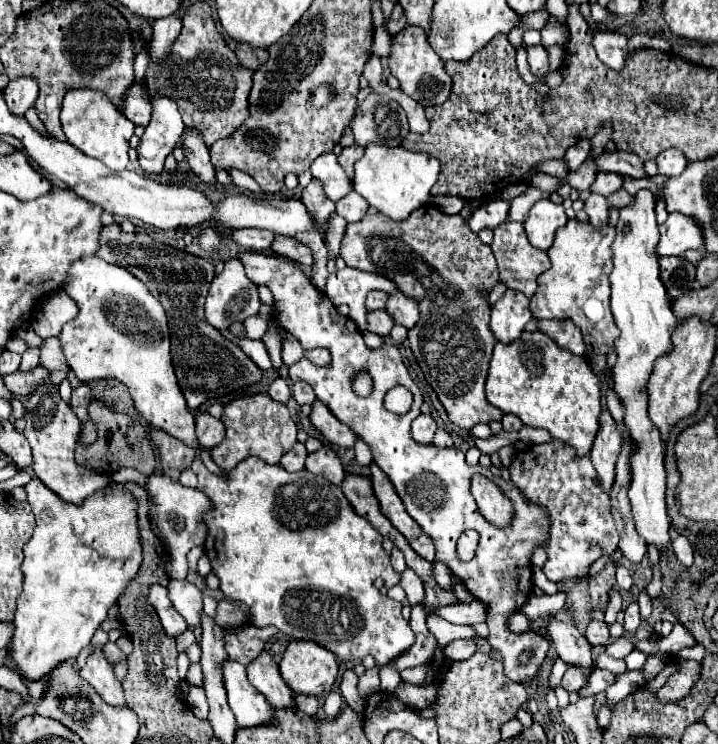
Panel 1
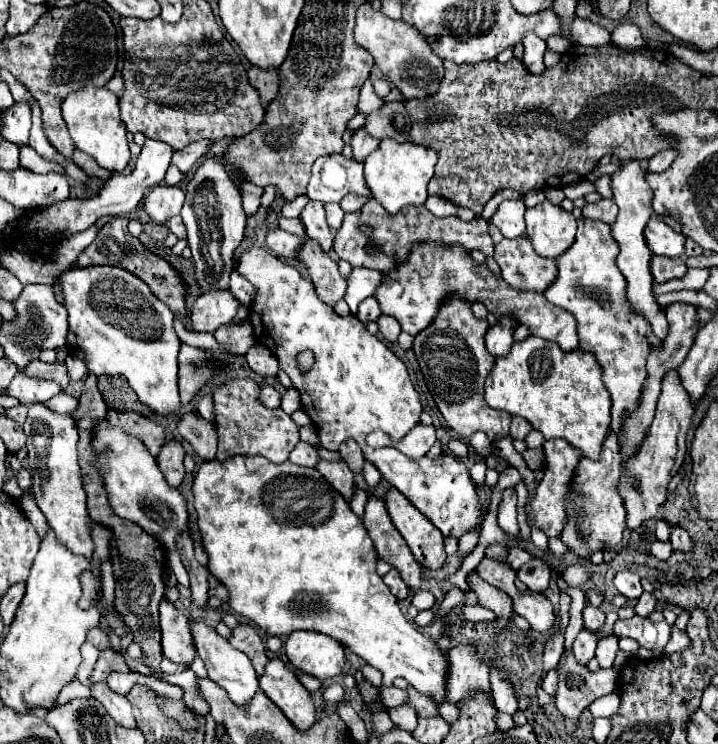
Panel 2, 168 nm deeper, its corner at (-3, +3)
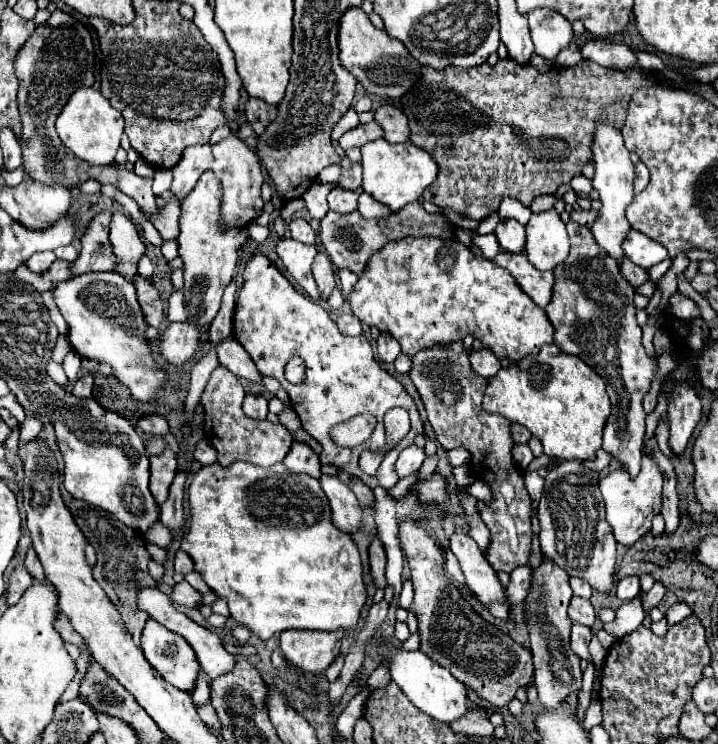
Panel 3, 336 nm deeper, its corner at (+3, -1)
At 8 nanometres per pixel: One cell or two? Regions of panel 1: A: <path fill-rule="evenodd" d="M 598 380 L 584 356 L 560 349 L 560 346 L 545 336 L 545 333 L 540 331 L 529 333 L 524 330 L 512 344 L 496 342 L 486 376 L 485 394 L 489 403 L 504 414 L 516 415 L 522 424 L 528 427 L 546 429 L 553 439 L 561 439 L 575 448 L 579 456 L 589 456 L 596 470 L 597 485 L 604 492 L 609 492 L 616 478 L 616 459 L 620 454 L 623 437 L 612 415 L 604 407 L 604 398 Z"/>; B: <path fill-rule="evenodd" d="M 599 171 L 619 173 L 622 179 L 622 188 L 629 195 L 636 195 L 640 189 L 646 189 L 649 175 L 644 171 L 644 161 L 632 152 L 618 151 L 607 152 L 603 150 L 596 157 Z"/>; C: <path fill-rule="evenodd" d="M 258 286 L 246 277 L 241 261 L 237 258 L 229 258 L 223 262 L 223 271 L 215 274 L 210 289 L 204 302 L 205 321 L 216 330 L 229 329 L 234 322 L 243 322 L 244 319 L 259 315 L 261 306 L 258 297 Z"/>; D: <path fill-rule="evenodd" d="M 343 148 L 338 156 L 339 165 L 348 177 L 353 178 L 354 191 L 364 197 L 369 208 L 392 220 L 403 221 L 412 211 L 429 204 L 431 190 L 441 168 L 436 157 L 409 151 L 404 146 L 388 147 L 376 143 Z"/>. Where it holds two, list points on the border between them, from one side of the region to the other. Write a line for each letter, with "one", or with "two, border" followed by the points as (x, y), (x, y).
A: two, border (604, 407), (598, 418), (598, 431), (591, 444), (589, 455)
B: two, border (620, 174), (634, 177), (648, 179)
C: one
D: two, border (365, 146), (362, 156), (354, 164), (353, 177)

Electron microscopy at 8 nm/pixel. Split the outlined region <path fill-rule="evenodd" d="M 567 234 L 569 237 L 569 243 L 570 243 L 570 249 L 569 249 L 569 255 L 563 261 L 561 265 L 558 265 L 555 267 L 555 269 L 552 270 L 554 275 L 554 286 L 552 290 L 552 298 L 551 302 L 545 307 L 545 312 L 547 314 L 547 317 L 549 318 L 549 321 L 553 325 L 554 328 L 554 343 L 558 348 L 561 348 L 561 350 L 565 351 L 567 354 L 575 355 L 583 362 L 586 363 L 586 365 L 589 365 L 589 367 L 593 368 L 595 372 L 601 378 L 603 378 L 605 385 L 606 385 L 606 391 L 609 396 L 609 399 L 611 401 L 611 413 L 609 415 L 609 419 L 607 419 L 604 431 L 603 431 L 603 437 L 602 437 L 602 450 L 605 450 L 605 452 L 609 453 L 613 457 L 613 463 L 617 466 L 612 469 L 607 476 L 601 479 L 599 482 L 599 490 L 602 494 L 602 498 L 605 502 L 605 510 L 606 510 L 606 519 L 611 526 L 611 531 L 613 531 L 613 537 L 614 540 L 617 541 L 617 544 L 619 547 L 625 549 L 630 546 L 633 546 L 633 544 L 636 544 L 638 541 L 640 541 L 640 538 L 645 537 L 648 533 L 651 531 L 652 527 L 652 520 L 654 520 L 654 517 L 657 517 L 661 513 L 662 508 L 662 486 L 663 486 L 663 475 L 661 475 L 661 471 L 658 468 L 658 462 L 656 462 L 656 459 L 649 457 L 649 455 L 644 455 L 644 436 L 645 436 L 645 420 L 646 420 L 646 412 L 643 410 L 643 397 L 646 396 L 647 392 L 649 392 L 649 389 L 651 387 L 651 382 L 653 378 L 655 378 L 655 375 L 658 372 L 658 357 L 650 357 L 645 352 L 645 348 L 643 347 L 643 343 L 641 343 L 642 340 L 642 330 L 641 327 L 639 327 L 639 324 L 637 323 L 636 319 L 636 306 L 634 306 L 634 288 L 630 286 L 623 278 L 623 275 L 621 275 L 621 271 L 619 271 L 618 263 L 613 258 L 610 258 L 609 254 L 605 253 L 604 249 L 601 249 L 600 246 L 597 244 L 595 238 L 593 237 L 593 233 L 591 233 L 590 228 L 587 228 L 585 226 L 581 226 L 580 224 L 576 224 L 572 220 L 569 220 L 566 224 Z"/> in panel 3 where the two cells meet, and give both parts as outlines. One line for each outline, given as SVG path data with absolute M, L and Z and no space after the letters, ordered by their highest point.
M569 220L566 229L570 243L569 255L561 265L552 270L555 280L552 298L544 310L553 325L556 346L567 354L581 358L603 378L612 408L603 431L602 450L609 453L613 457L613 463L623 467L630 474L630 478L637 477L644 455L643 438L646 432L643 397L649 392L651 382L658 372L658 357L651 358L645 353L641 343L642 330L637 323L634 306L636 293L621 275L617 261L600 248L590 228Z
M642 456L639 475L630 478L623 467L616 466L599 482L599 490L605 502L606 519L613 531L614 540L625 549L640 541L651 531L652 520L661 513L663 475L656 459Z

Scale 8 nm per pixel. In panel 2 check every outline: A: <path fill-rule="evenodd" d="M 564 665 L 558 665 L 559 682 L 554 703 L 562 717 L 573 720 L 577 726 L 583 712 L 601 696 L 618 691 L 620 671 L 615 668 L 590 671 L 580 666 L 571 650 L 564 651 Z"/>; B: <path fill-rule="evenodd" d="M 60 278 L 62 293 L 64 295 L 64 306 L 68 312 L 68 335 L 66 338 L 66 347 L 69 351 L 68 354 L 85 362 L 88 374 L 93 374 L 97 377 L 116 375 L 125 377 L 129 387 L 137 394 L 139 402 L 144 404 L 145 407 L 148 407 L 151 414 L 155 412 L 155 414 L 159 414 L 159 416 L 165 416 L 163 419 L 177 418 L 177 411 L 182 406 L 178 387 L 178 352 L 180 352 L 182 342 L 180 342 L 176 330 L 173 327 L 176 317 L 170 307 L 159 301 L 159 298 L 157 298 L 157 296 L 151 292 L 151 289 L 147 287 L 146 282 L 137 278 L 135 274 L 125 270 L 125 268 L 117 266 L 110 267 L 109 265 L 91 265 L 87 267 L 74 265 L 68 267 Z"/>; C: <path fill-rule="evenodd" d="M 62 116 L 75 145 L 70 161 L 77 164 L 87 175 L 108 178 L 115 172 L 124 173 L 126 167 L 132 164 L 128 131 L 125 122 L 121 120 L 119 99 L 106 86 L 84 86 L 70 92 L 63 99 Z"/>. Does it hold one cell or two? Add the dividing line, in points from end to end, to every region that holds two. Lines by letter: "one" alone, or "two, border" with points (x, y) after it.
A: one
B: one
C: two, border (75, 147), (88, 153), (102, 167), (112, 172)

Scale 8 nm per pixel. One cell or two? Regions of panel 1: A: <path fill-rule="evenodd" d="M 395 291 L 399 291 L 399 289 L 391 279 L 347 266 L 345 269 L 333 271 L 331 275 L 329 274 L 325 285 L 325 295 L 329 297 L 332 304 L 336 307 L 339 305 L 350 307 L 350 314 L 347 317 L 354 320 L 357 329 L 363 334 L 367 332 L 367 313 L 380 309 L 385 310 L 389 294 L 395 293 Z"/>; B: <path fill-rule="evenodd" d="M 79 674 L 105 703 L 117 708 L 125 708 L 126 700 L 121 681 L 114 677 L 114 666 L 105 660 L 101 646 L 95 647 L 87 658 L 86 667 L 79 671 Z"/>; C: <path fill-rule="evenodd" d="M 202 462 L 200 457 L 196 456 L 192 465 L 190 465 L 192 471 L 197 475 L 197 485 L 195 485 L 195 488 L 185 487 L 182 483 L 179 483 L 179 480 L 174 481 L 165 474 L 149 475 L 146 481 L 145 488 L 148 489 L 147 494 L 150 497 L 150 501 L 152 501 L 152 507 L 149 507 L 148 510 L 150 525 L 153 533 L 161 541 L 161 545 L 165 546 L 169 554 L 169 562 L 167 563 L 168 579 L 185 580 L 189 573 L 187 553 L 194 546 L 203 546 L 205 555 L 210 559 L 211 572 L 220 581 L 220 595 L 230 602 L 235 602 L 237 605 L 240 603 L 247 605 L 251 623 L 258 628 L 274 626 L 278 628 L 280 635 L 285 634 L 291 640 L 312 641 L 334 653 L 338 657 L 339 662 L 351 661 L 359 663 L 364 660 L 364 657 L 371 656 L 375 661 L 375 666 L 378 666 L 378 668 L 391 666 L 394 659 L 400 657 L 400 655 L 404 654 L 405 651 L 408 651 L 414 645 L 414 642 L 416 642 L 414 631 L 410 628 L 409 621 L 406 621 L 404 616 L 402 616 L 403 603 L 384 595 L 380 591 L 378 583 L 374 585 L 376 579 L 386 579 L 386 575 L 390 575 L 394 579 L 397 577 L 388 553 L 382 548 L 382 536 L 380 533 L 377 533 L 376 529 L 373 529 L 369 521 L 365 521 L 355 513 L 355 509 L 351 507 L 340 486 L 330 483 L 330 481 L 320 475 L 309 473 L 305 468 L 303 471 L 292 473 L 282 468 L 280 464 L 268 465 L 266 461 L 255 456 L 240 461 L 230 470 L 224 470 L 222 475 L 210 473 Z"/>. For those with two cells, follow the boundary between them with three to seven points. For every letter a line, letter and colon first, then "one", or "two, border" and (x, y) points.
A: two, border (388, 294), (382, 290), (371, 290), (365, 296), (364, 301), (367, 312)
B: one
C: two, border (194, 488), (208, 499), (209, 504), (202, 514), (207, 531), (203, 545)

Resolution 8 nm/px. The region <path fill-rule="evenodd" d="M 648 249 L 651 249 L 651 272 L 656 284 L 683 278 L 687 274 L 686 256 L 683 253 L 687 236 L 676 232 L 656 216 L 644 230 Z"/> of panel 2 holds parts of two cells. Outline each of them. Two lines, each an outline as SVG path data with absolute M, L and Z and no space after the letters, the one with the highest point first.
M656 216L647 223L644 237L652 255L668 257L681 257L681 255L684 255L683 250L687 236L682 232L676 232Z
M652 255L651 272L656 284L665 284L669 280L683 278L687 274L686 256L668 257Z

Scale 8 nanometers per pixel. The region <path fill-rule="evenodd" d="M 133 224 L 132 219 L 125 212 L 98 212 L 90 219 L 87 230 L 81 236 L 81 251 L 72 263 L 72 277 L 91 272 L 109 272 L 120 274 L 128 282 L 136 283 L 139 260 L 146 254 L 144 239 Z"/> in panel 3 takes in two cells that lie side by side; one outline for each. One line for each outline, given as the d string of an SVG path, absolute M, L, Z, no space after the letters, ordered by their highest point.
M98 212L90 219L87 230L81 236L81 251L72 263L72 277L91 272L113 271L116 258L109 240L111 212Z
M125 212L112 213L109 240L116 258L112 273L120 274L131 283L136 283L135 278L139 275L137 264L143 254L146 254L147 243L139 233Z

